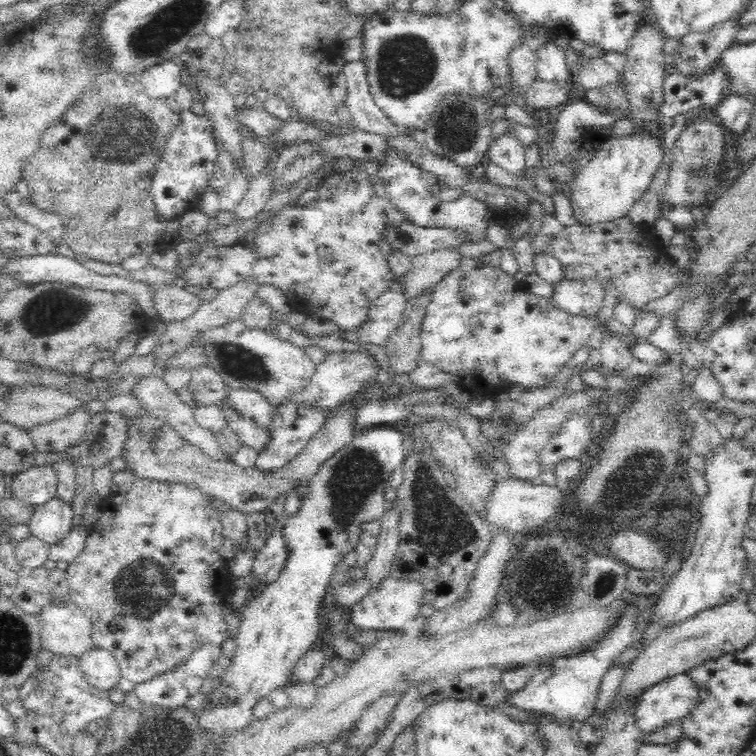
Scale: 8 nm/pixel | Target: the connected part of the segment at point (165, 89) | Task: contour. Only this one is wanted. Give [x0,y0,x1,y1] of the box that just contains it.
[139,60,183,99]

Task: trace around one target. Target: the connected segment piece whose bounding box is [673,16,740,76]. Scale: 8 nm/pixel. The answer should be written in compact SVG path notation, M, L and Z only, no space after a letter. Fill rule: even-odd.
M740 16L736 18L737 20L726 20L724 24L718 24L712 31L706 34L696 32L686 34L681 39L682 44L680 44L680 48L673 54L676 70L681 72L682 76L686 74L694 76L694 72L703 73L709 64L721 58L721 54L732 46L736 34L740 30L740 26L738 26L739 18Z

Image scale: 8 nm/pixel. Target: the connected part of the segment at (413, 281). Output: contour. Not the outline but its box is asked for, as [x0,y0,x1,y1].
[400,249,464,297]

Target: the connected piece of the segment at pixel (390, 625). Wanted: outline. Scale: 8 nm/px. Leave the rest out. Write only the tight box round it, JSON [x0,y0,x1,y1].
[348,577,426,632]

